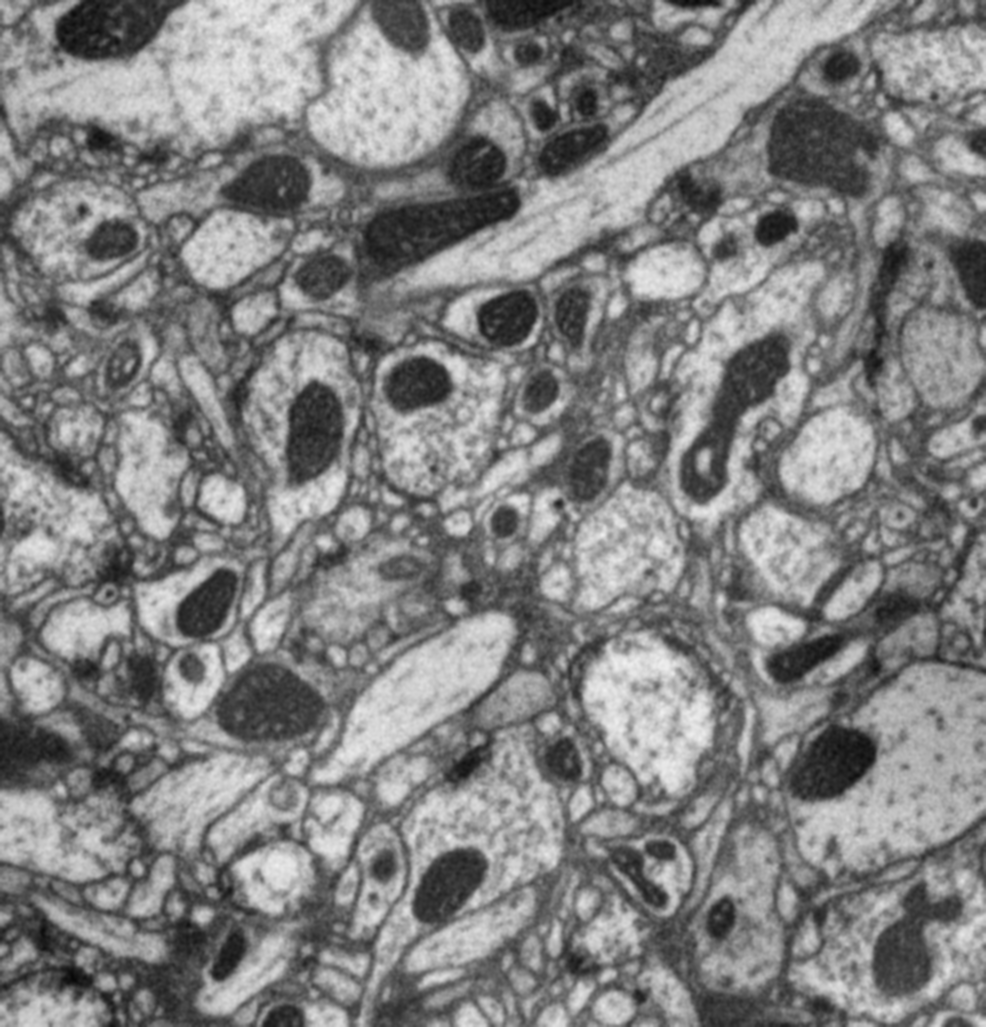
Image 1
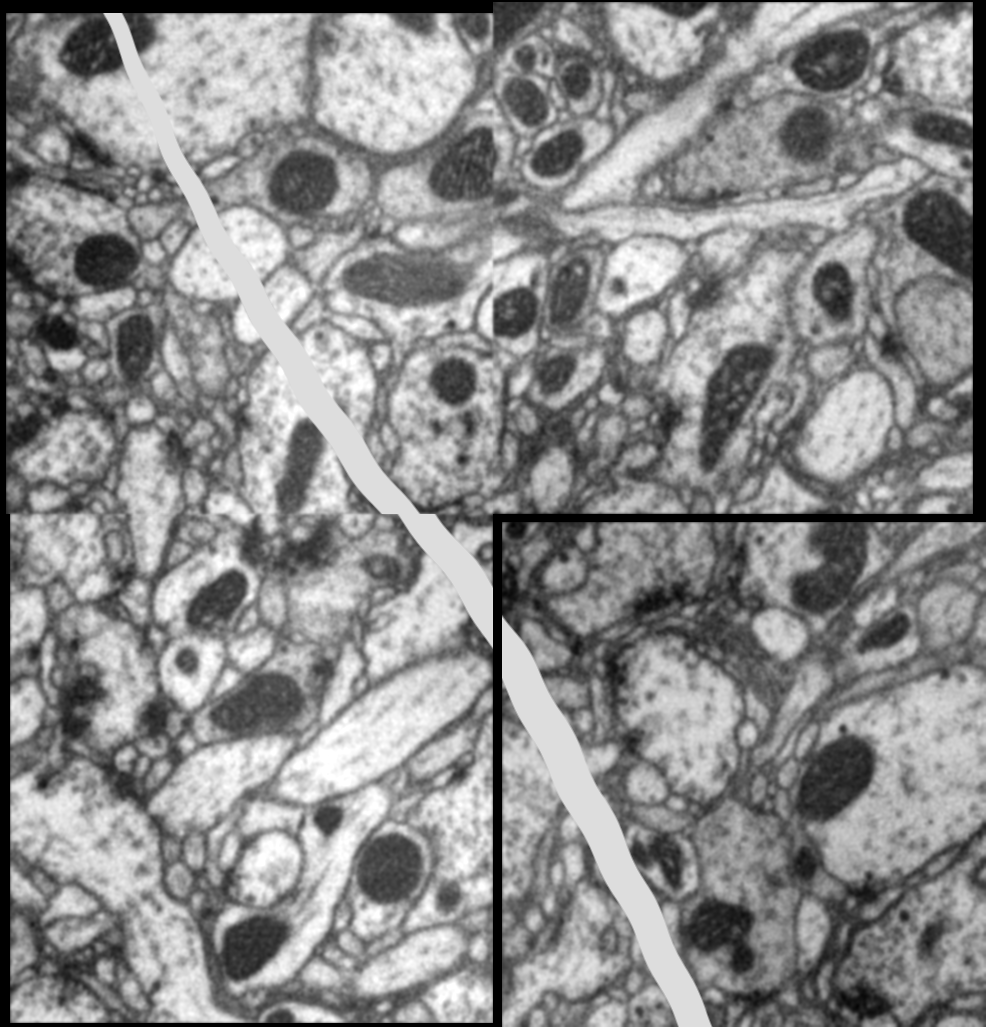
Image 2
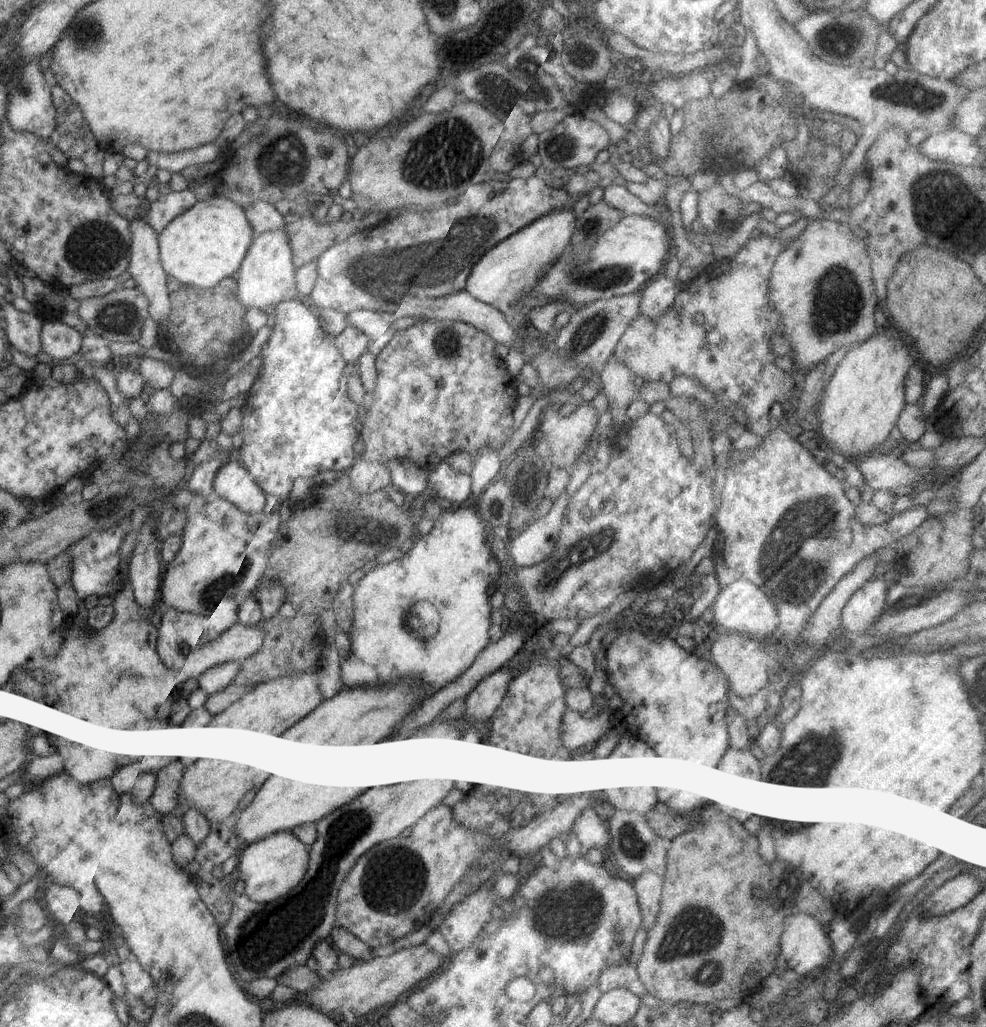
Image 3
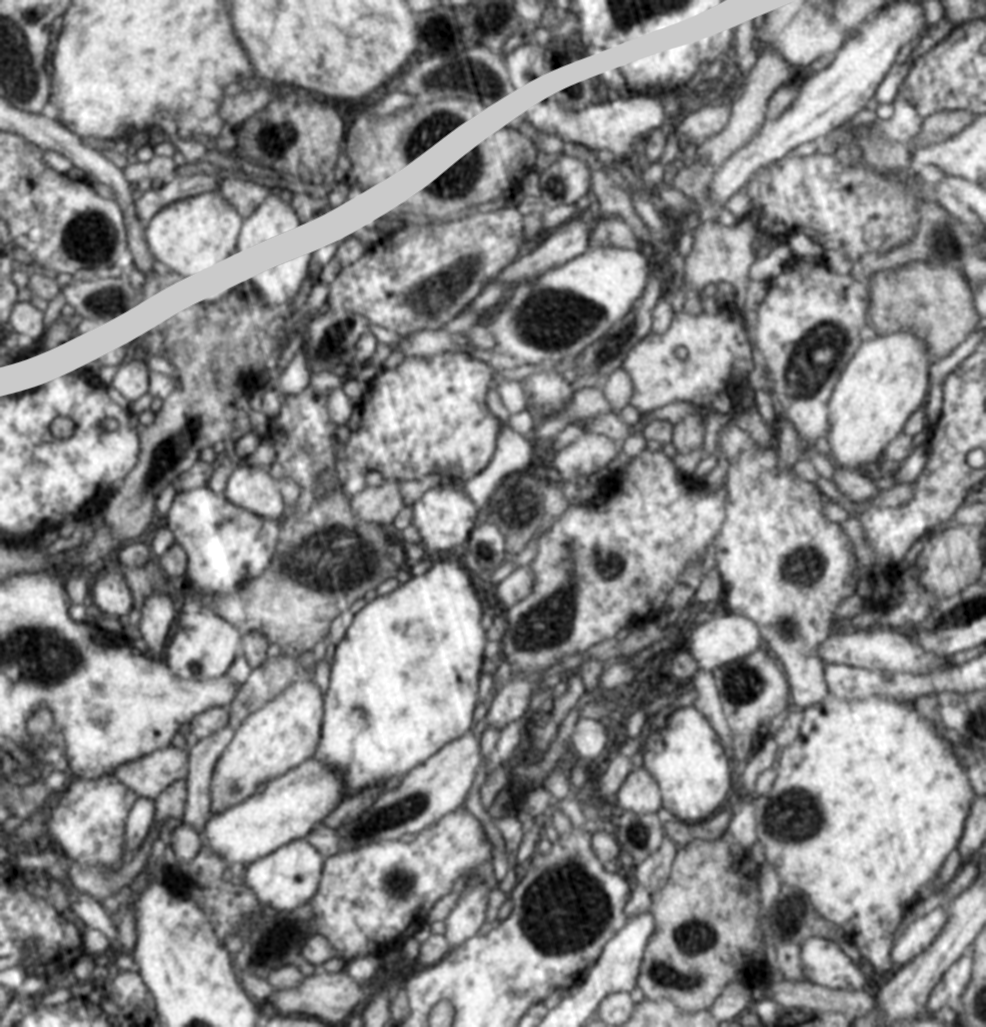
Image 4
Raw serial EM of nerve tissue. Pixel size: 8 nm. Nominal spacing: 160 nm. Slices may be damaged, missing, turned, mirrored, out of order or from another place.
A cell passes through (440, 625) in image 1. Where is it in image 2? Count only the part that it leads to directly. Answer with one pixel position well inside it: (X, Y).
(338, 695)

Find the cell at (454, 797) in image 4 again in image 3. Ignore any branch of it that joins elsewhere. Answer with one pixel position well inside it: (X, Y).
(263, 939)

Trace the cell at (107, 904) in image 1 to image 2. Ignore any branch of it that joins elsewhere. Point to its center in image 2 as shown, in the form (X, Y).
(72, 901)

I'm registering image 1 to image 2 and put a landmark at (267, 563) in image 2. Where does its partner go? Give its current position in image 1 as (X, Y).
(266, 562)

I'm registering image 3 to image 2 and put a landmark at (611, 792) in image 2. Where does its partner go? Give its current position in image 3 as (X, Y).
(591, 798)

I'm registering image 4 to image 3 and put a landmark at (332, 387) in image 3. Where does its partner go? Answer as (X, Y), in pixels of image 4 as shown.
(340, 403)

